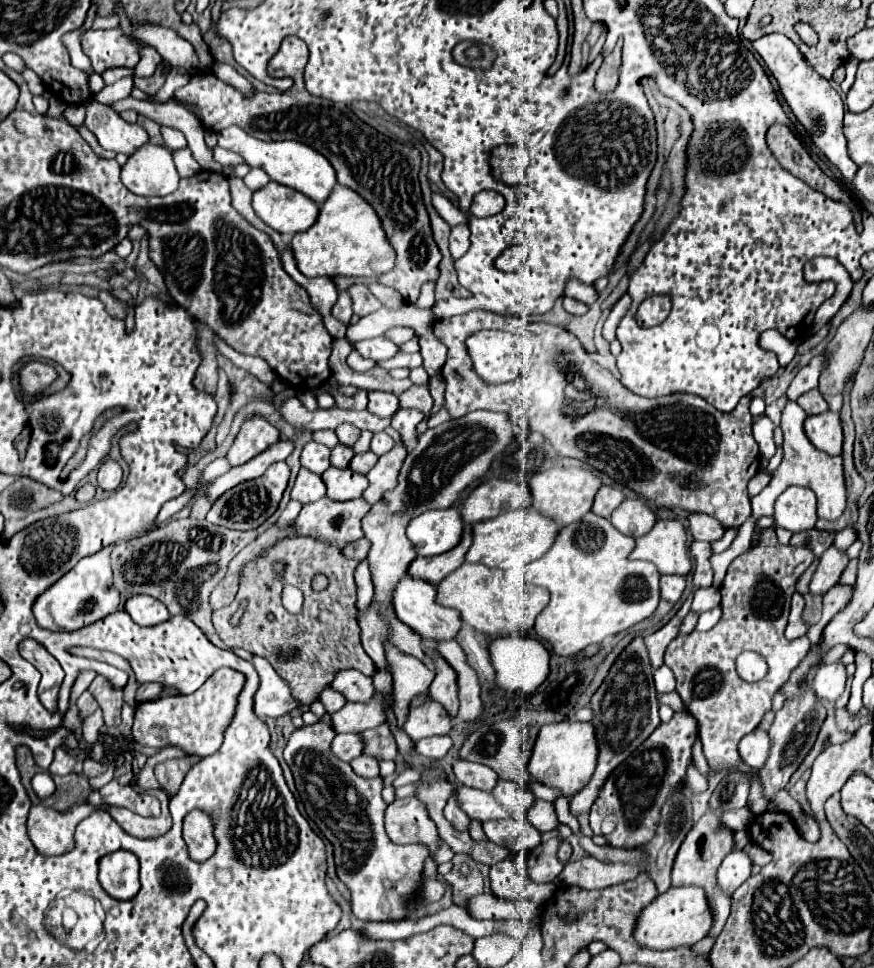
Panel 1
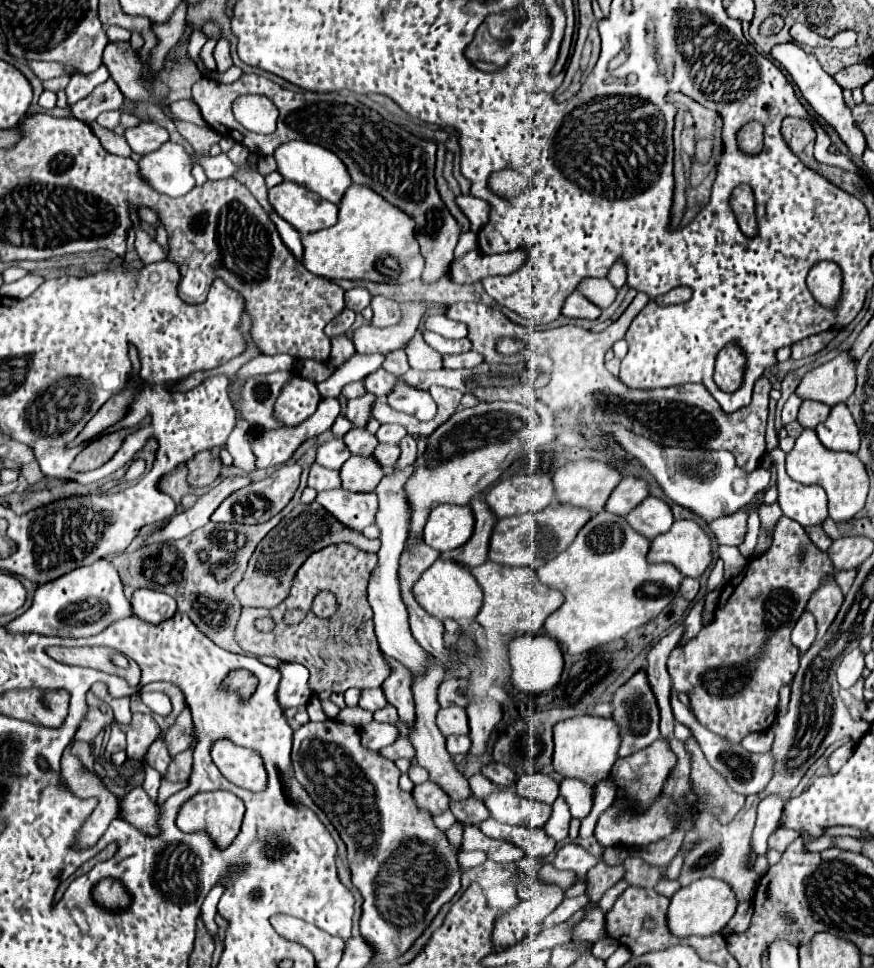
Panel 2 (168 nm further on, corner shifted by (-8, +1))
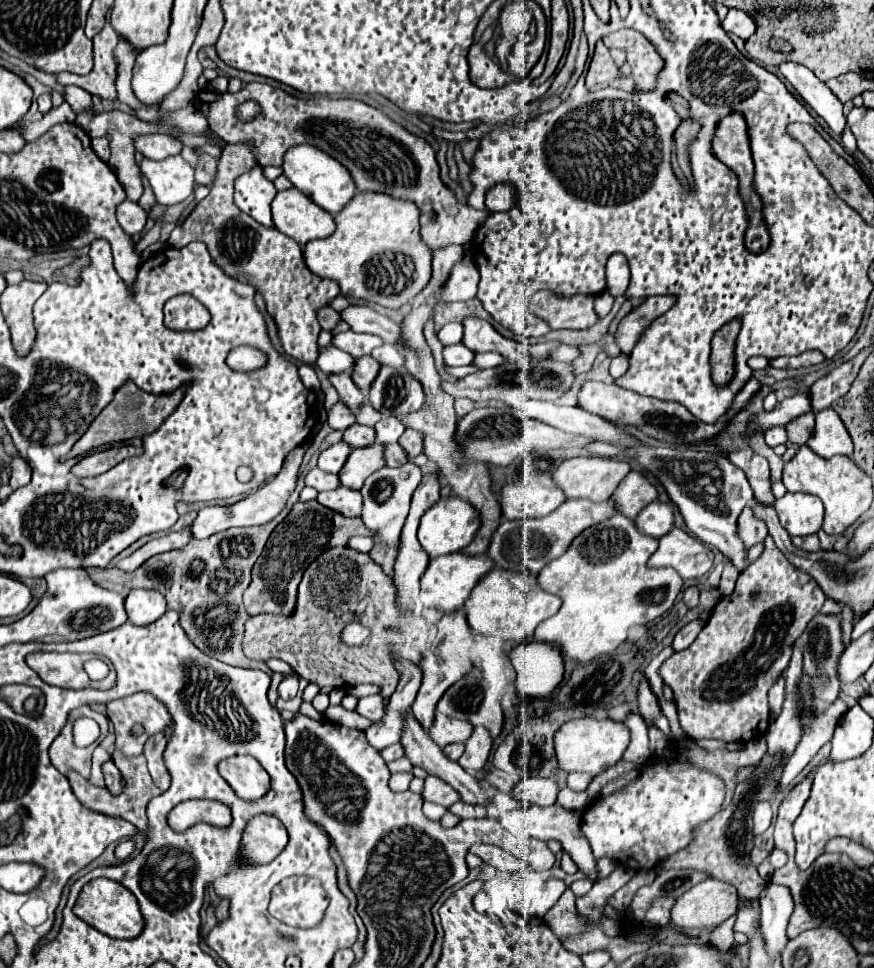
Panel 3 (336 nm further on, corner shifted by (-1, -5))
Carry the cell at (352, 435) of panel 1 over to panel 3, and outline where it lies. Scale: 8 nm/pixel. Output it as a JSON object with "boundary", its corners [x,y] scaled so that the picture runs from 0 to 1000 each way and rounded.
{"boundary":[[[391,385],[391,387],[378,387],[378,396],[384,400],[387,408],[389,408],[389,414],[403,425],[403,427],[410,427],[412,420],[419,416],[419,408],[405,398],[403,389],[398,385]]]}

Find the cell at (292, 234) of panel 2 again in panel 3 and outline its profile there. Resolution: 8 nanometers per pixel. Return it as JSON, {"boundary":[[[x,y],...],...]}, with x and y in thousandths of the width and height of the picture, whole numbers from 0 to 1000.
{"boundary":[[[297,173],[277,179],[268,187],[268,210],[304,235],[314,235],[309,210],[316,199],[316,193],[300,181]]]}

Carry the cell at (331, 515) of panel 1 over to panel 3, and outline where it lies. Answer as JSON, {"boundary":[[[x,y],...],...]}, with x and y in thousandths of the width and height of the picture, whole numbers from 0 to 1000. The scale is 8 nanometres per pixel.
{"boundary":[[[387,503],[380,507],[364,509],[364,520],[378,524],[384,530],[394,530],[394,534],[414,532],[414,511],[412,507],[403,507],[396,503]]]}

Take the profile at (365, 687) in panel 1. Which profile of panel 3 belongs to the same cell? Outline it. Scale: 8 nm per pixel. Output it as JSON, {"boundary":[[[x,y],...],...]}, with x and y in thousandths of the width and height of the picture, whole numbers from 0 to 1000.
{"boundary":[[[423,718],[423,720],[414,720],[410,724],[407,735],[423,743],[423,745],[435,745],[439,741],[439,730],[437,730],[437,720],[435,718]]]}

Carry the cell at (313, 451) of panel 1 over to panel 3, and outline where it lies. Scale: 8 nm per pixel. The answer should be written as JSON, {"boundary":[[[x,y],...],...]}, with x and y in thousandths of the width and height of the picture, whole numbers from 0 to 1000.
{"boundary":[[[389,456],[389,458],[375,462],[373,466],[366,468],[366,472],[364,472],[364,482],[366,482],[368,487],[373,487],[373,489],[387,489],[387,487],[391,485],[391,480],[396,478],[400,466],[403,466],[403,464],[400,464],[394,456]]]}

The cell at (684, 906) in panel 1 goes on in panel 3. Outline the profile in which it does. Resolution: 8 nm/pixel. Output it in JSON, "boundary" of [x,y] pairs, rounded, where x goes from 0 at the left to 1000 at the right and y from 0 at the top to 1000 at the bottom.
{"boundary":[[[808,908],[783,925],[778,925],[769,937],[769,954],[778,960],[817,960],[844,941],[844,920],[840,914],[831,914],[822,908]]]}

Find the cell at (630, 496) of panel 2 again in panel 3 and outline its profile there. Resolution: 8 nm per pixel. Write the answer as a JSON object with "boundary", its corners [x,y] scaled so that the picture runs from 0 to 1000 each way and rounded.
{"boundary":[[[721,487],[698,513],[705,528],[714,534],[725,536],[741,520],[746,520],[753,513],[751,503],[730,487]]]}

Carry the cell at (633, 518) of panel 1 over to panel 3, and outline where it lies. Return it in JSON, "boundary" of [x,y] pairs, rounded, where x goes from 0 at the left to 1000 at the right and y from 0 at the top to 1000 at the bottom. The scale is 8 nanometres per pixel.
{"boundary":[[[746,518],[744,522],[739,522],[739,526],[735,526],[730,530],[725,540],[730,542],[730,546],[735,551],[755,557],[760,551],[764,551],[769,546],[769,540],[771,540],[769,524],[755,520],[755,518]]]}

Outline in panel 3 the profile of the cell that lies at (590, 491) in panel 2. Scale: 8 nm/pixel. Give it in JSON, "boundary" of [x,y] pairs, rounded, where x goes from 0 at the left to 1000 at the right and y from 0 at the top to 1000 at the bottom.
{"boundary":[[[657,472],[643,476],[632,489],[632,495],[648,509],[648,515],[673,515],[689,520],[698,515],[721,485],[723,482],[716,476],[707,474]]]}

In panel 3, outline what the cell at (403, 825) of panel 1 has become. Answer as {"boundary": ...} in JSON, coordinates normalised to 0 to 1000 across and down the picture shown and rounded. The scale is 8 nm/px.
{"boundary":[[[492,801],[492,803],[487,803],[485,817],[483,817],[483,825],[485,827],[501,830],[506,834],[515,834],[517,830],[522,830],[526,825],[526,821],[510,807],[506,807],[503,803]]]}

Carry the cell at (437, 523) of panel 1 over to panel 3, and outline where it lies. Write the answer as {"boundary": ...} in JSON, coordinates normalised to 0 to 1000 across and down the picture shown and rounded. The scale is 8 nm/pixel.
{"boundary":[[[515,511],[513,515],[503,515],[483,532],[481,544],[478,544],[478,559],[492,575],[503,575],[519,569],[529,569],[533,563],[538,563],[547,544],[549,544],[547,528],[531,515]]]}

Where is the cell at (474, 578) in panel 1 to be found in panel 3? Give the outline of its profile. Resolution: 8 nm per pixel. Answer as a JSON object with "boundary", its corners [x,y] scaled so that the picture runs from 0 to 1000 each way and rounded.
{"boundary":[[[565,586],[551,596],[533,621],[533,639],[542,654],[570,656],[579,662],[606,662],[611,650],[634,633],[638,633],[641,617],[618,608],[613,594],[606,590],[577,590]]]}

